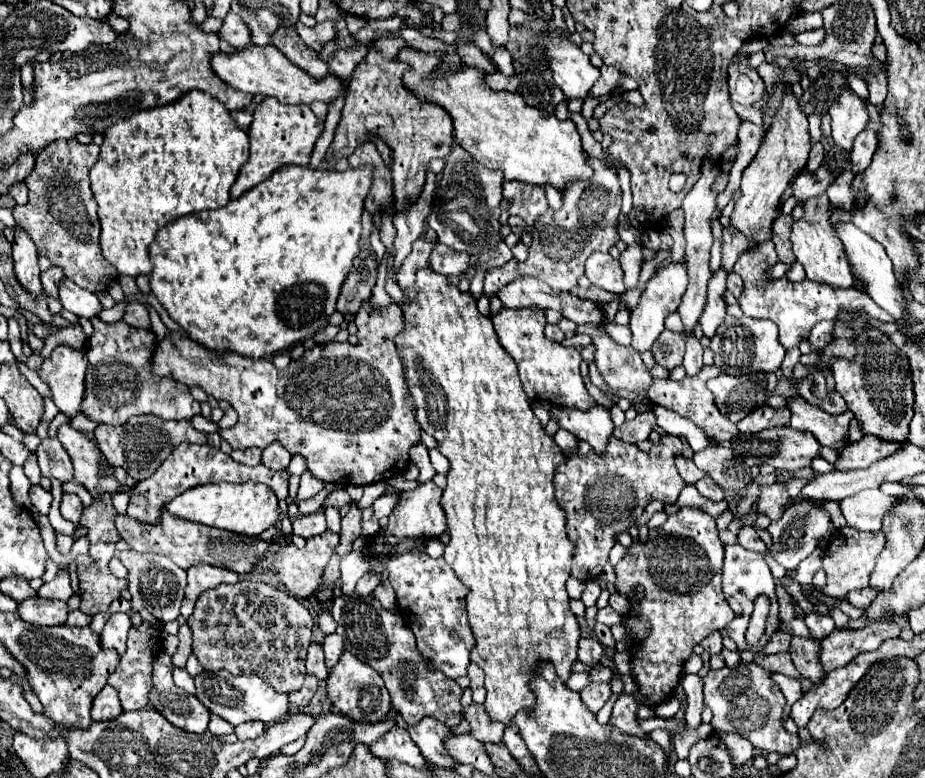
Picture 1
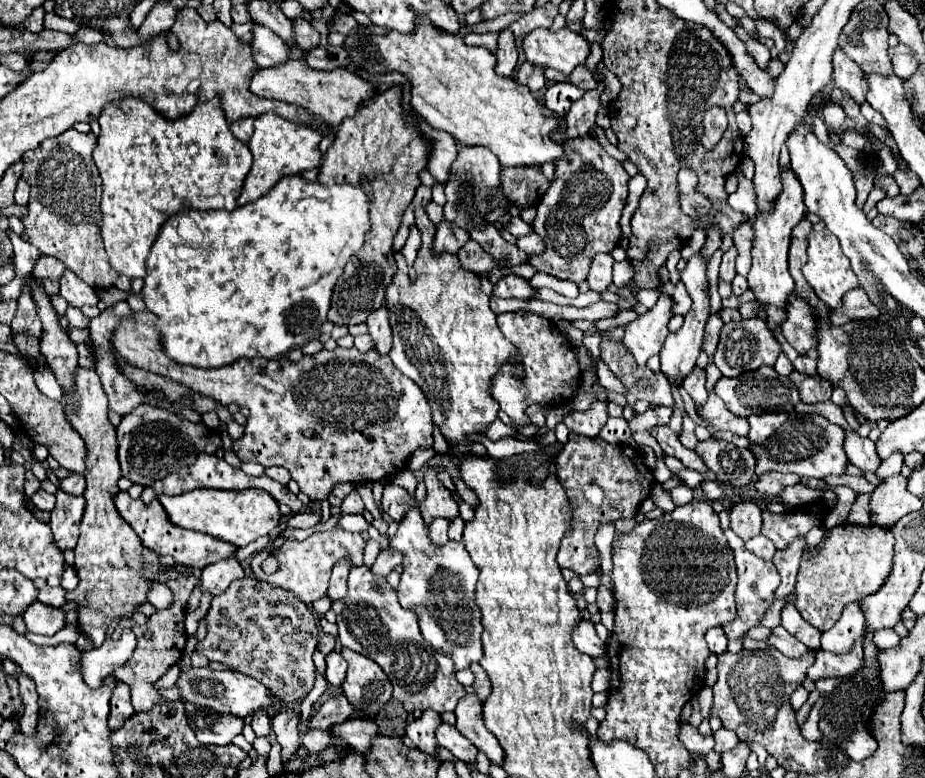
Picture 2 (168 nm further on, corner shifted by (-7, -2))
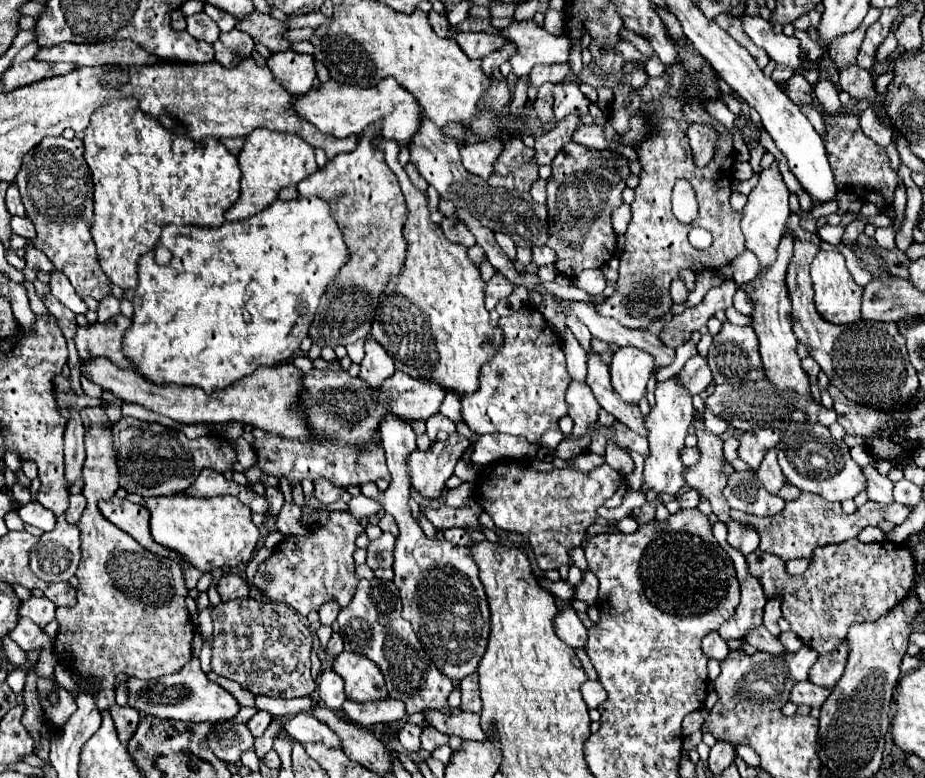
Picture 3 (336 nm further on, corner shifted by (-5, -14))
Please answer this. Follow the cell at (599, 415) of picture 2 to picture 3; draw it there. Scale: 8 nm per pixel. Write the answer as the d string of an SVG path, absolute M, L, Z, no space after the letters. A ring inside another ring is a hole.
M571 381L567 389L567 405L569 405L569 417L575 421L575 427L571 431L573 437L583 437L589 433L589 429L597 423L597 399L593 399L593 393L589 387L581 381Z

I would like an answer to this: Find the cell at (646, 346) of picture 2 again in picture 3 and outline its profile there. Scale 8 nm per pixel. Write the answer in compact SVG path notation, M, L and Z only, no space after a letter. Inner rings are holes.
M621 347L611 361L611 385L629 405L639 405L645 397L647 381L653 373L653 357L635 347Z

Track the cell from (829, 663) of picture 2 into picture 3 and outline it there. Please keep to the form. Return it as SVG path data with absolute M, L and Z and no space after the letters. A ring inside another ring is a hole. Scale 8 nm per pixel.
M801 681L795 683L791 693L789 693L789 701L795 705L809 705L809 707L821 707L823 701L827 699L825 691L821 691L819 687L813 687L813 683Z

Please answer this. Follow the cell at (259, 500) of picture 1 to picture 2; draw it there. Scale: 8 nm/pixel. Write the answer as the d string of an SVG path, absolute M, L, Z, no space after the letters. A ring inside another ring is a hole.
M193 489L183 495L159 497L161 505L165 507L171 523L213 535L217 539L229 541L237 547L245 547L251 541L269 535L281 523L279 503L273 499L271 493L263 489L245 489L245 491L221 491L221 489Z

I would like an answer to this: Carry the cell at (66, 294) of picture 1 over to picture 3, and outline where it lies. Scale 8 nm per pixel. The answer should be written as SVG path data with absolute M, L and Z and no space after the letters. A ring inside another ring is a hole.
M53 271L51 275L51 281L49 281L49 287L51 287L51 293L65 305L69 307L73 313L87 313L87 305L83 303L83 299L75 293L73 285L69 283L69 279L65 277L65 273L61 271Z

